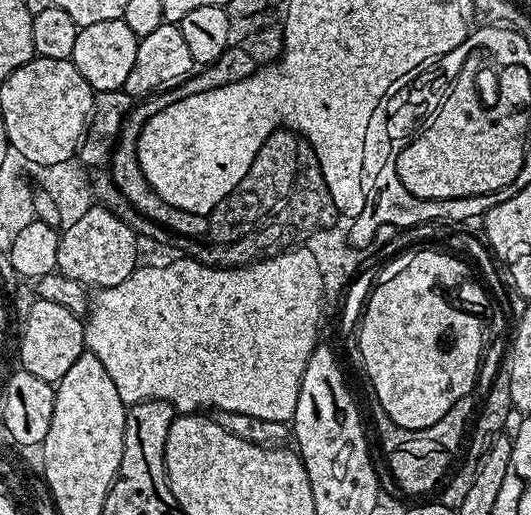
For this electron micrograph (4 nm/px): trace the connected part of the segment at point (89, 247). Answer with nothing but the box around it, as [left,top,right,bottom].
[56,206,139,290]

